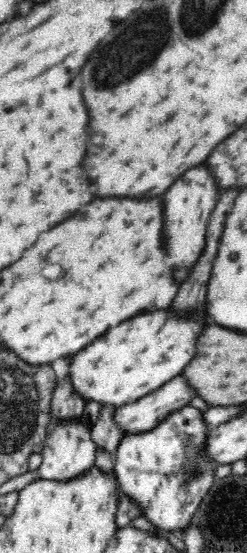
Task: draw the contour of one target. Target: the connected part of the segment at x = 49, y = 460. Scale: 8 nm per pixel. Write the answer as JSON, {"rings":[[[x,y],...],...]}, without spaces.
{"rings":[[[81,421],[53,423],[48,426],[48,434],[43,446],[42,463],[36,470],[38,478],[45,480],[73,480],[85,474],[95,464],[96,444],[90,436],[90,428]]]}

